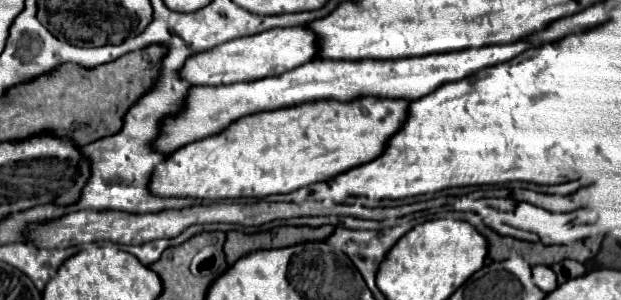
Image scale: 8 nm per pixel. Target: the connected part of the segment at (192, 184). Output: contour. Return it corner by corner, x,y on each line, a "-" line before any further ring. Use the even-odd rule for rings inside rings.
361,100
361,104
301,104
301,108
279,108
277,112
257,112
257,116
243,116
229,124
223,132
209,136
207,140
191,142
173,152
163,164
155,168
149,178
147,190
159,198
267,198
273,194
289,194
303,186
323,182
339,172
345,172
357,164
373,160
385,148
385,140
401,126
407,100
393,100
393,104
373,104
373,100

